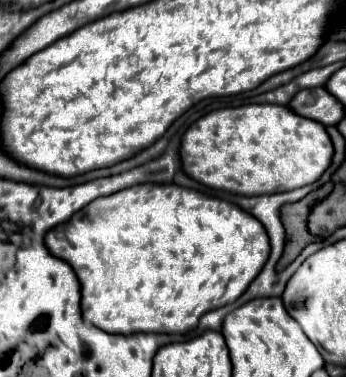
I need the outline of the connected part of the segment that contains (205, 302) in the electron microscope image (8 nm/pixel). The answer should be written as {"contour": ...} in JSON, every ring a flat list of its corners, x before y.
{"contour":[[141,183,99,197,45,235,47,249,67,261,81,283,85,321,109,333,187,333,201,315,239,299,269,259,269,235,245,209,175,183]]}

